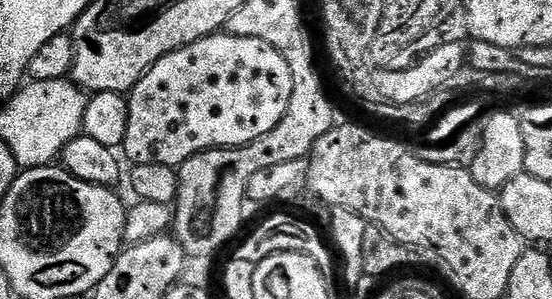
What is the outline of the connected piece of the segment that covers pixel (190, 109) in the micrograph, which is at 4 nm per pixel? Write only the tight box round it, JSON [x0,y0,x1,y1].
[123,31,291,167]

